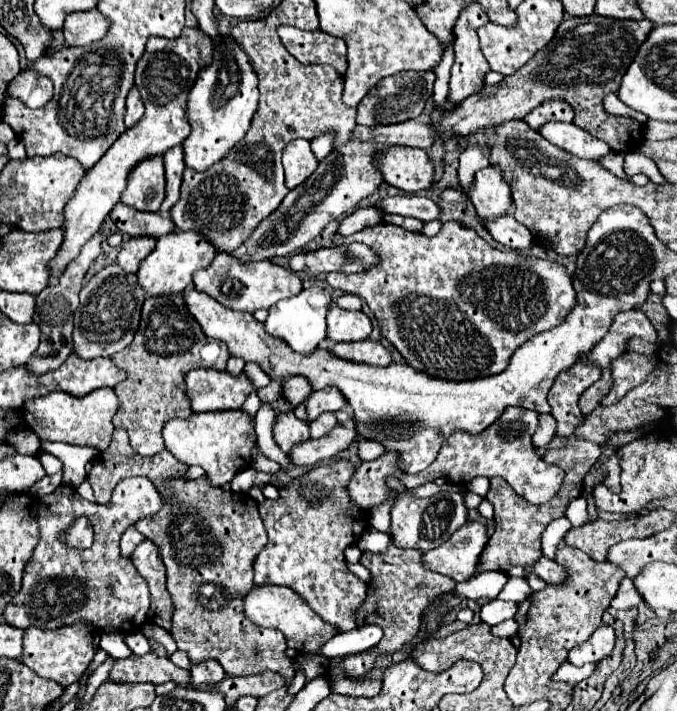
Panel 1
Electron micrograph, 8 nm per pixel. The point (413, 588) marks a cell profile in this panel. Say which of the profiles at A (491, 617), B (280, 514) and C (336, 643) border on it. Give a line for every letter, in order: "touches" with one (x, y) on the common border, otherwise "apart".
A: apart
B: touches (361, 605)
C: touches (376, 644)

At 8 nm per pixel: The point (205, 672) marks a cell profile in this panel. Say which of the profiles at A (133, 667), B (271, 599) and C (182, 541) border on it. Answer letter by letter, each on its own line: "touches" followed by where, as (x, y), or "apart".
A: touches (189, 678)
B: apart
C: touches (213, 660)

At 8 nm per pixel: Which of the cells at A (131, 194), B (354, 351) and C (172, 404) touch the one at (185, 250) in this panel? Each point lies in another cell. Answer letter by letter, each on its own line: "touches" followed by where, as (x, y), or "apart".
A: apart
B: apart
C: touches (165, 293)

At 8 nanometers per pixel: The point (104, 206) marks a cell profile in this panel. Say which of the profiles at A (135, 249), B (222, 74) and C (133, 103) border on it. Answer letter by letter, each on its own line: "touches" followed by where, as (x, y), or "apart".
A: apart
B: touches (189, 93)
C: touches (143, 104)

